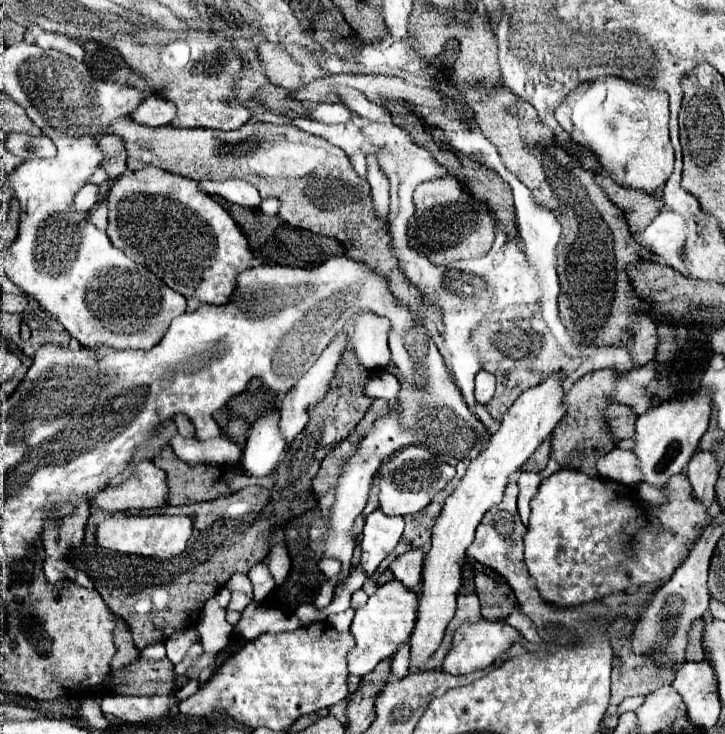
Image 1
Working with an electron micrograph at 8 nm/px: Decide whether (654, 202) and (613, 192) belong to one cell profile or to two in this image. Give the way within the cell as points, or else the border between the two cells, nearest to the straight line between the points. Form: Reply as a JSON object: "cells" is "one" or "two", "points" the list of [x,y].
{"cells":"one","points":[[612,195]]}

